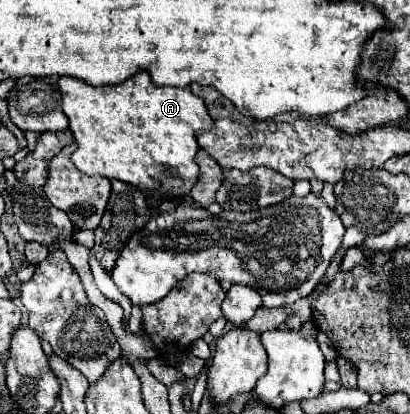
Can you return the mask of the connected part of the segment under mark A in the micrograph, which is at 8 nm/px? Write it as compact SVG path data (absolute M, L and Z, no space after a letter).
M139 71L119 85L93 87L77 77L59 77L57 83L61 91L61 109L69 119L69 131L77 143L71 161L81 173L119 179L139 189L165 189L175 197L177 193L189 193L197 179L197 165L193 157L199 145L195 131L213 127L213 119L197 95L193 95L187 87L157 87L147 71Z

